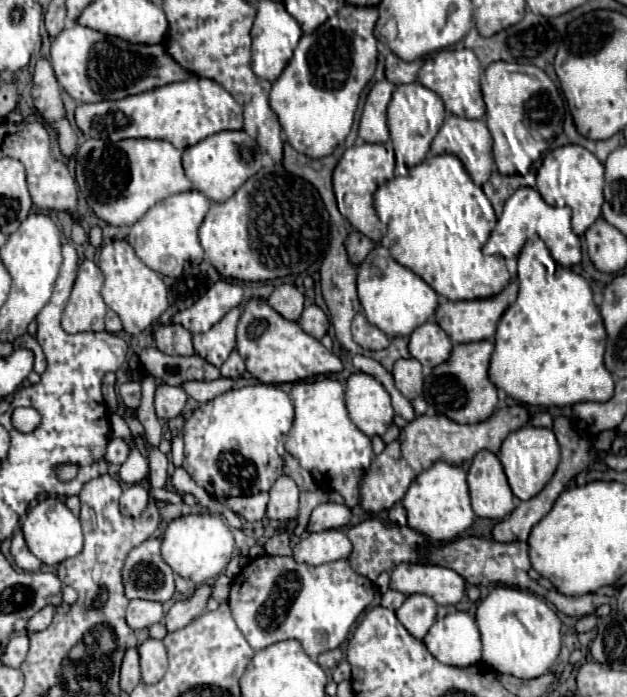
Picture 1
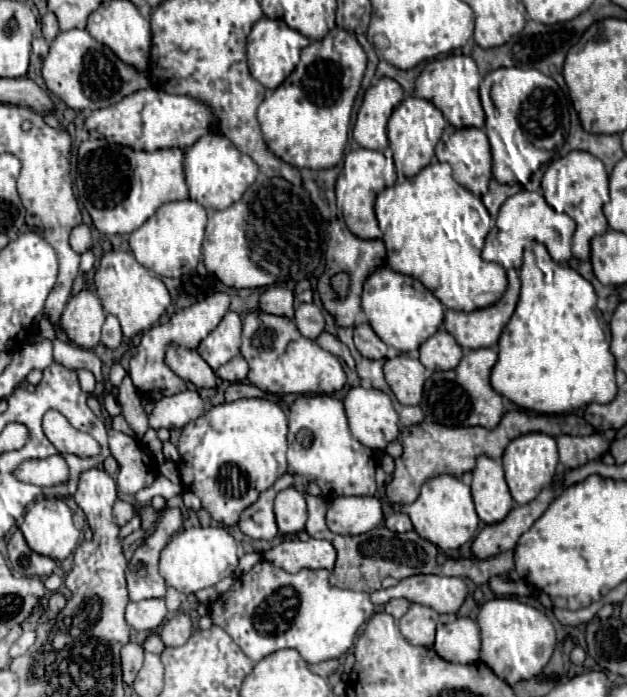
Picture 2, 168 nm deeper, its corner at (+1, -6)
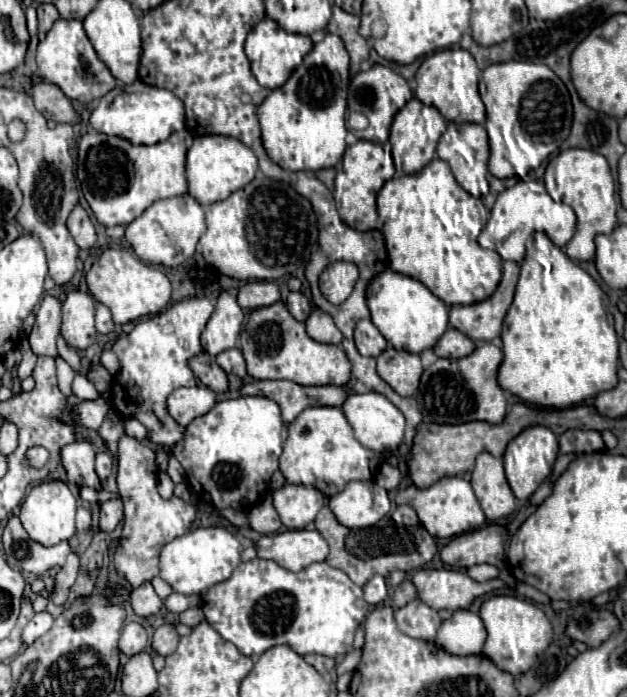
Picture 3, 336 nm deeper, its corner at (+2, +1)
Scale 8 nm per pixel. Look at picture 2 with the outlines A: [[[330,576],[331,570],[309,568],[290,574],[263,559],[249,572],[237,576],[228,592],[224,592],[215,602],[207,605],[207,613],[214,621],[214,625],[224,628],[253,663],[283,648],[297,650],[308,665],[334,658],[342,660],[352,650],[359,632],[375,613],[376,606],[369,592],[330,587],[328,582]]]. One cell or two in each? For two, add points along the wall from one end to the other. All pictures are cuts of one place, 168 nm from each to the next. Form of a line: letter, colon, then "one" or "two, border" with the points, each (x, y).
A: one

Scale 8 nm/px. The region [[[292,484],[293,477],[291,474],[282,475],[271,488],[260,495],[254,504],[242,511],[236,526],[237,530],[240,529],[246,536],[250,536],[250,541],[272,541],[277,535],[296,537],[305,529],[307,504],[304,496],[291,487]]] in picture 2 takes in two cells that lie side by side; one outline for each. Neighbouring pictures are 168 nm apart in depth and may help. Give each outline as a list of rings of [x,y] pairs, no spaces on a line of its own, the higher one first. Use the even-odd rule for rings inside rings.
[[[291,474],[282,475],[271,488],[260,495],[254,504],[242,511],[236,526],[237,530],[240,529],[246,536],[250,536],[250,541],[272,541],[279,535],[273,512],[276,494],[278,491],[291,487],[292,484],[293,477]]]
[[[293,487],[278,491],[273,503],[279,535],[296,537],[305,529],[307,504],[304,496]]]

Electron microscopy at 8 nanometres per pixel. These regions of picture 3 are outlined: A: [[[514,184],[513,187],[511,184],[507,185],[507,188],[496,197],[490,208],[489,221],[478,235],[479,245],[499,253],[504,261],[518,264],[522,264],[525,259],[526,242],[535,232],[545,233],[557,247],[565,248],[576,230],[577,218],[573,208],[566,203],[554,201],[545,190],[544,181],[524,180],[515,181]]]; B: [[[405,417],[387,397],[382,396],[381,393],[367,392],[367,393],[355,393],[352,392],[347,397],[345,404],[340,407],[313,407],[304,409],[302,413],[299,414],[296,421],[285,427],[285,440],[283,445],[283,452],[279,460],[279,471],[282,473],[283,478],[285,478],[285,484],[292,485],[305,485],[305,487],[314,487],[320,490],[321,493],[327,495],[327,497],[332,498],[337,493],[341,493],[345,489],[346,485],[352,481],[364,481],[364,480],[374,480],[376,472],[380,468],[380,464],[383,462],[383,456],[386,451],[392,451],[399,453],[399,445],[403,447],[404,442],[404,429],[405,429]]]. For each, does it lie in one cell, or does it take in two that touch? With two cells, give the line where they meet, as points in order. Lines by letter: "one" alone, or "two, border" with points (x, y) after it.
A: one
B: two, border (342, 408), (352, 434), (365, 447), (381, 455)

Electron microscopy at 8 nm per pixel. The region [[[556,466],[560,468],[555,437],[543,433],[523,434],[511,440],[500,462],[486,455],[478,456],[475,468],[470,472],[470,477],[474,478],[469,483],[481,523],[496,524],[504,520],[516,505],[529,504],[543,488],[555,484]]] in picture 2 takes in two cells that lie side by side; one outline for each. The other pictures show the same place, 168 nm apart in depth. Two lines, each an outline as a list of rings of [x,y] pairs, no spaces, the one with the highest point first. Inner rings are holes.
[[[543,433],[518,436],[507,444],[500,463],[503,466],[510,495],[516,505],[529,504],[543,488],[556,482],[554,474],[556,474],[556,466],[560,468],[560,463],[555,437]]]
[[[486,455],[478,456],[471,476],[474,476],[469,480],[471,496],[481,523],[492,525],[504,520],[516,503],[510,495],[501,463]]]

